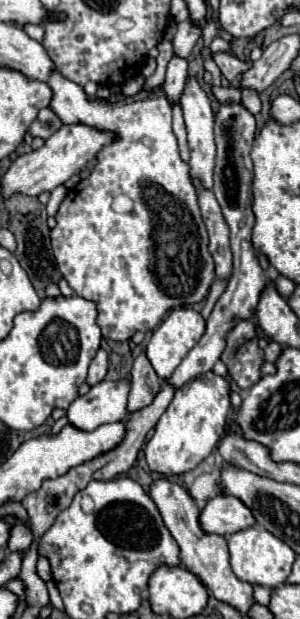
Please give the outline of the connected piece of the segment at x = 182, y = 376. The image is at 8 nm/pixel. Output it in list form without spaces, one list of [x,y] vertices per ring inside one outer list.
[[[220,106],[216,114],[214,134],[216,134],[216,168],[214,168],[214,196],[222,208],[222,214],[230,226],[230,246],[234,254],[234,272],[228,280],[228,286],[224,294],[220,296],[218,304],[214,306],[210,318],[206,320],[206,332],[198,340],[198,344],[190,350],[190,354],[182,360],[182,364],[174,370],[174,374],[168,378],[168,382],[174,388],[184,386],[190,378],[196,378],[208,370],[212,370],[214,362],[220,358],[226,342],[226,330],[230,330],[230,322],[234,318],[250,318],[252,310],[256,308],[260,294],[264,286],[268,284],[268,278],[264,270],[258,264],[254,246],[252,246],[252,226],[254,226],[254,212],[252,212],[252,160],[250,150],[254,142],[254,130],[256,120],[244,106]]]

